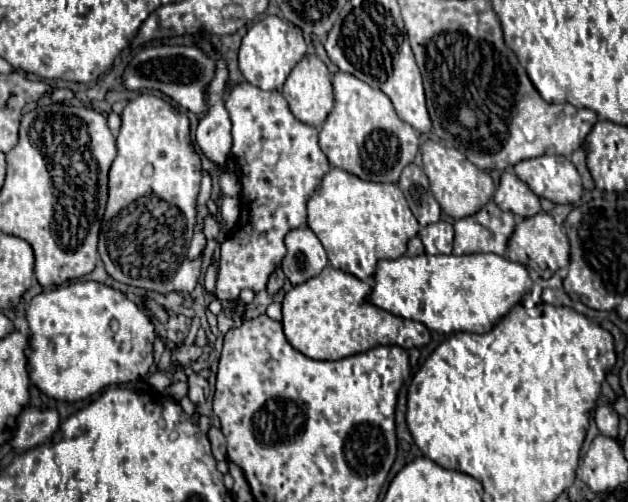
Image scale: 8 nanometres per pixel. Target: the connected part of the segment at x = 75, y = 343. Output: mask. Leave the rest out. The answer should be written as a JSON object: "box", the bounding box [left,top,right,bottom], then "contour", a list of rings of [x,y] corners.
{"box":[27,280,155,402],"contour":[[[83,280],[37,294],[27,308],[31,330],[29,376],[49,398],[63,402],[85,400],[115,384],[127,384],[149,374],[153,364],[155,326],[147,312],[121,290]]]}

